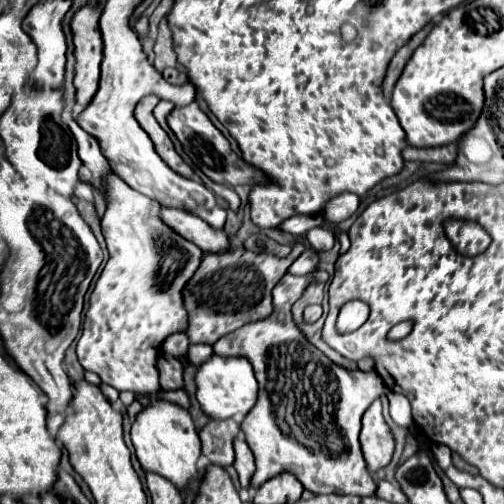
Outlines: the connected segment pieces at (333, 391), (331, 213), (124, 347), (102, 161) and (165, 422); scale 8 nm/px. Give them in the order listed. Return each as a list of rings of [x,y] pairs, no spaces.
[[[316,269],[303,277],[284,275],[276,289],[272,289],[274,299],[274,313],[262,321],[246,323],[244,327],[236,329],[234,333],[224,335],[218,343],[214,343],[214,353],[218,355],[242,355],[246,357],[256,373],[260,391],[258,391],[258,403],[256,407],[246,415],[242,421],[242,431],[246,435],[246,443],[252,449],[256,457],[256,473],[252,477],[252,489],[258,489],[262,483],[266,483],[270,477],[280,473],[292,473],[304,489],[312,491],[314,495],[360,495],[370,497],[376,491],[376,481],[372,473],[366,467],[366,461],[360,451],[358,435],[360,435],[360,419],[362,413],[368,409],[368,405],[382,395],[384,385],[376,371],[348,371],[336,363],[332,363],[320,349],[316,349],[306,335],[298,329],[294,319],[290,319],[288,311],[290,305],[300,297],[300,293],[313,281],[326,283],[329,274],[326,271]]]
[[[340,193],[336,197],[332,197],[326,205],[324,211],[320,213],[324,219],[332,221],[332,223],[342,223],[344,219],[348,219],[354,211],[357,211],[360,204],[360,198],[352,193]]]
[[[116,173],[104,179],[108,183],[106,197],[106,211],[102,215],[102,233],[108,245],[108,261],[94,285],[90,295],[90,305],[84,313],[82,321],[82,335],[76,347],[78,361],[86,371],[96,373],[106,385],[112,385],[118,391],[134,391],[140,395],[158,393],[160,387],[160,369],[158,357],[162,353],[162,343],[188,327],[188,311],[182,303],[182,289],[188,279],[196,273],[202,261],[202,251],[186,241],[184,237],[176,235],[176,231],[168,229],[168,225],[160,219],[160,203],[152,201],[150,197],[134,191],[120,179]]]
[[[72,117],[68,121],[68,127],[70,131],[76,135],[76,143],[78,143],[78,155],[80,159],[84,161],[84,165],[92,171],[92,183],[102,189],[102,177],[108,173],[110,165],[106,161],[106,157],[102,155],[96,139],[88,133],[84,133],[84,129],[78,125],[78,121]]]
[[[170,401],[152,403],[150,407],[144,407],[140,411],[136,421],[132,423],[130,435],[136,457],[144,471],[158,471],[158,475],[164,475],[164,479],[168,479],[178,491],[184,493],[198,473],[198,459],[202,455],[200,437],[190,413]]]

